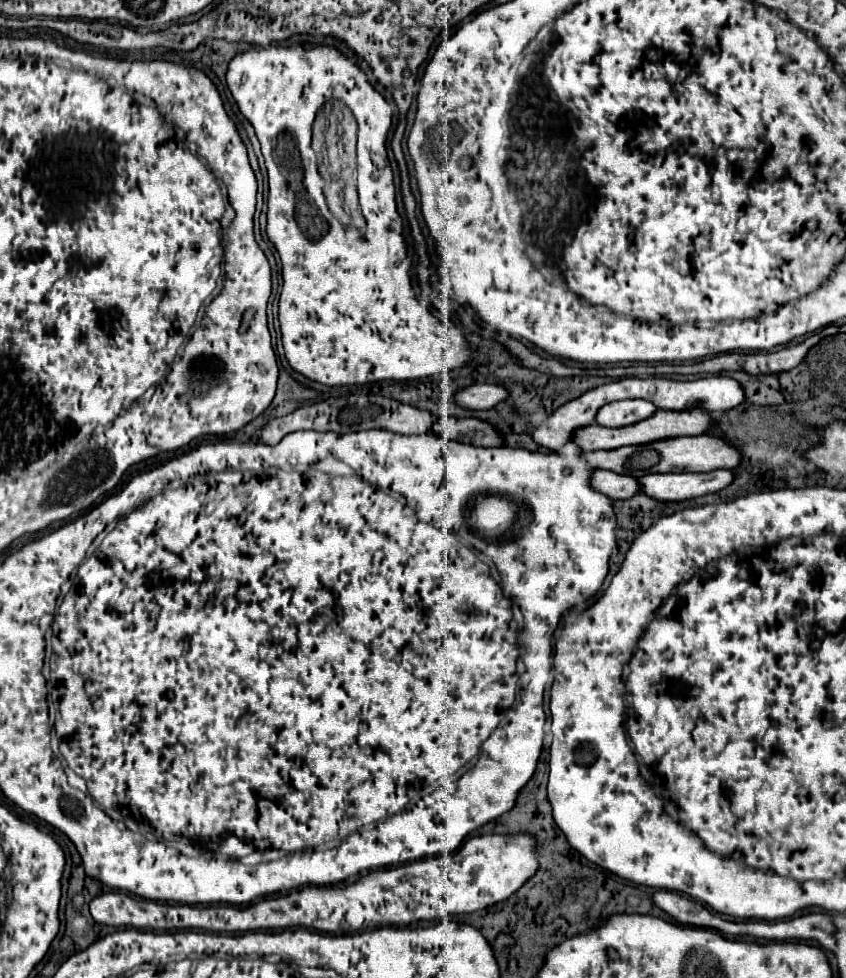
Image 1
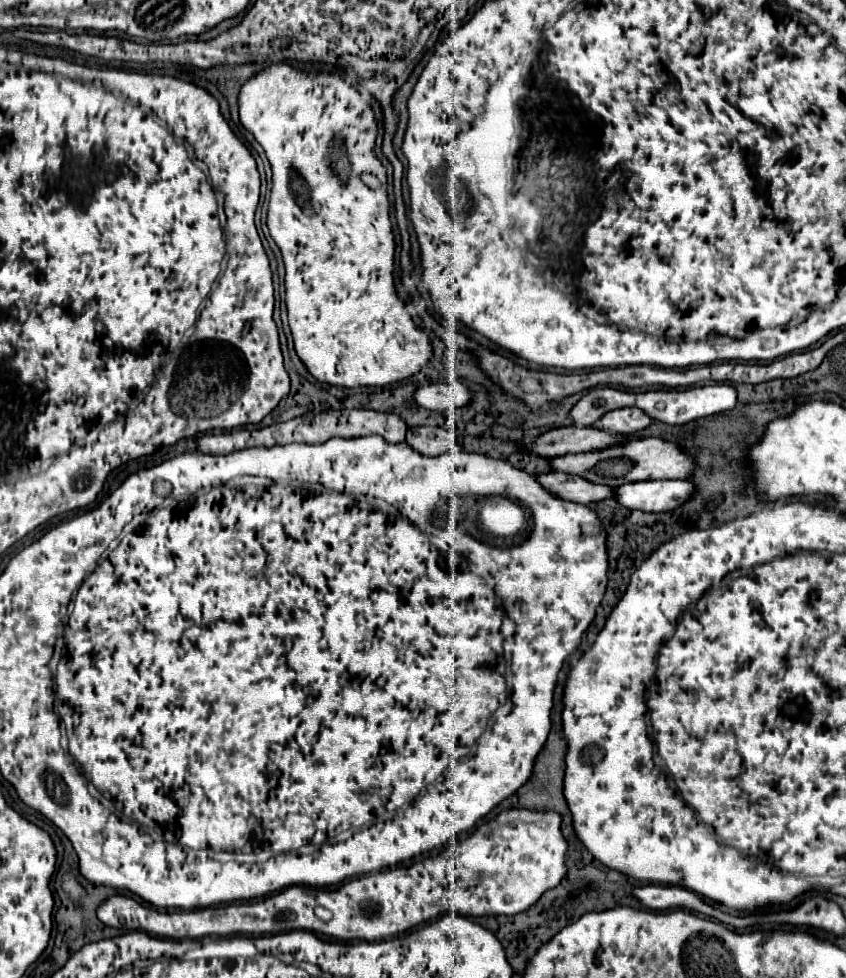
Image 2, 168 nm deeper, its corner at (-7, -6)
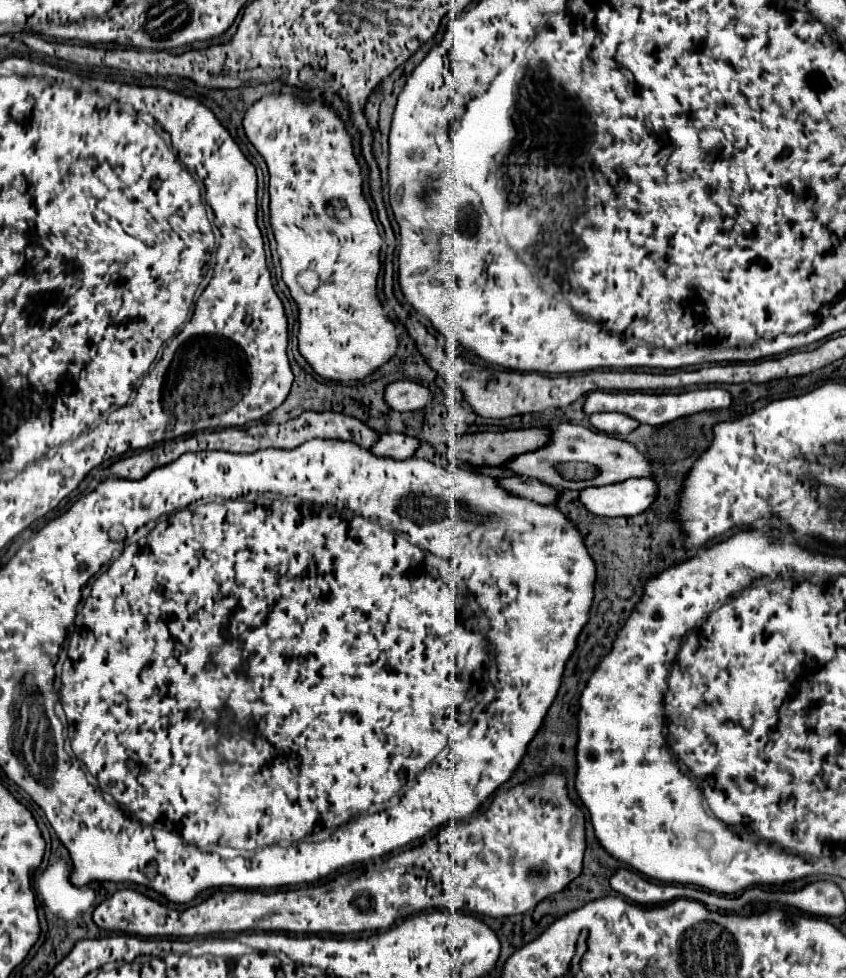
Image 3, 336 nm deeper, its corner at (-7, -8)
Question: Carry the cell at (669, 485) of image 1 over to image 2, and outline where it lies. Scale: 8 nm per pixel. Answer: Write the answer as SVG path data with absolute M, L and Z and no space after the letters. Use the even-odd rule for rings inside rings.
M638 481L616 487L616 499L638 511L662 513L684 505L696 493L696 485L690 481Z

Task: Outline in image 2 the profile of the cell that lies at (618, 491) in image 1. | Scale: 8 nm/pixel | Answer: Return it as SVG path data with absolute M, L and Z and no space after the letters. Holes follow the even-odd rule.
M546 473L538 475L538 481L552 491L554 495L574 501L574 503L598 503L602 499L614 497L614 489L608 485L594 485L582 477L574 477L570 473Z

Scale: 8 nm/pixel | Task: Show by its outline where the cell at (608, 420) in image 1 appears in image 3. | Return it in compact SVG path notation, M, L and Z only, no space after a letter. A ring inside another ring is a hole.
M594 413L590 415L590 425L596 427L602 433L620 433L620 435L628 435L630 431L634 431L638 427L638 423L634 419L630 419L628 415L622 413Z

